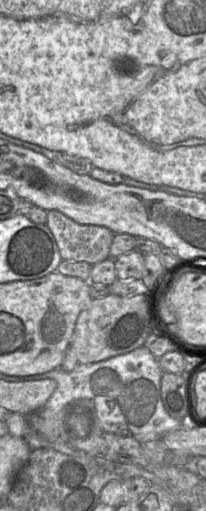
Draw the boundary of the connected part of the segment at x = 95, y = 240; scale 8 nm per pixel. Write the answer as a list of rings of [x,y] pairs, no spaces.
[[[58,210],[47,211],[47,226],[53,234],[62,260],[85,261],[94,265],[110,258],[114,233],[97,225],[79,224]]]

